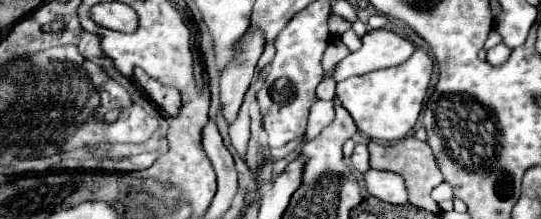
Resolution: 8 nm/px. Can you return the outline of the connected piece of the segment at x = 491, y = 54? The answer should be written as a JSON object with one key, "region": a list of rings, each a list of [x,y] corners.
{"region":[[[498,43],[496,47],[488,49],[488,63],[490,65],[502,65],[508,59],[508,47],[504,43]]]}

